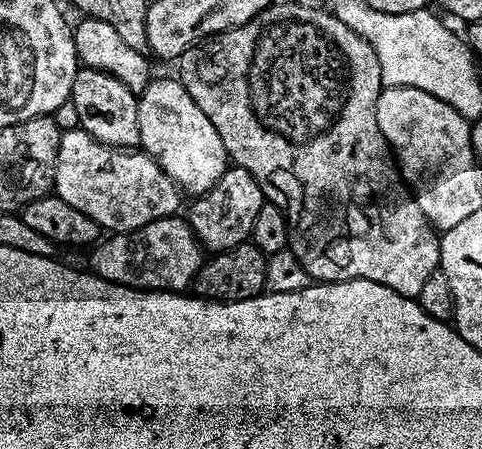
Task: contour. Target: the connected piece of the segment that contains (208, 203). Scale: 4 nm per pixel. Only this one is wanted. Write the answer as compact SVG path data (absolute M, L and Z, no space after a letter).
M231 165L207 194L199 194L191 201L194 203L190 206L188 221L192 232L207 251L231 250L249 239L256 212L260 212L263 201L262 185L244 168Z

